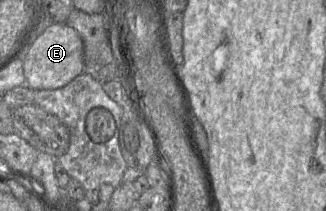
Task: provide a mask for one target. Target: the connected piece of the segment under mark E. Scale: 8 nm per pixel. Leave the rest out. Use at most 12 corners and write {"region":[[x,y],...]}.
{"region":[[53,23],[22,56],[26,85],[59,89],[84,72],[78,32]]}

